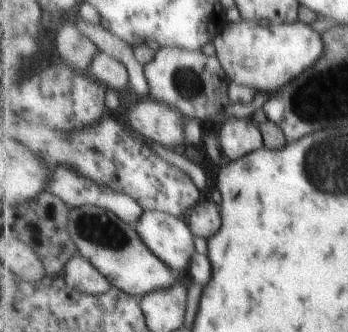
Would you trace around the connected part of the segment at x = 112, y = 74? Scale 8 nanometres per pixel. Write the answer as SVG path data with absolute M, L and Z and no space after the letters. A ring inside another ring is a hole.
M97 53L91 63L90 76L117 93L130 87L131 81L127 67L107 53Z

